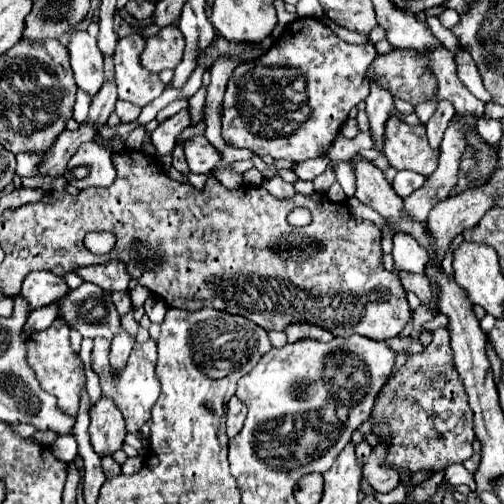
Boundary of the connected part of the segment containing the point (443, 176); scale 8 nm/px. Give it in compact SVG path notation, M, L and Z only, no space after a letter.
M457 114L453 120L451 120L451 126L447 128L445 132L445 138L443 138L443 144L441 144L441 154L439 154L439 166L437 170L425 180L425 184L415 190L411 196L405 198L405 210L415 218L415 220L427 220L427 212L431 212L431 208L435 204L439 204L439 200L445 200L451 196L451 190L457 186L457 176L459 176L459 164L461 164L461 158L467 150L467 136L463 136L463 128L459 128L459 124L471 124L471 128L475 128L475 120L471 120L469 114Z

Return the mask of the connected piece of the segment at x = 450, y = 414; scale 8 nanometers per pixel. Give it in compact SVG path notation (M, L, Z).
M447 328L435 330L431 344L389 376L375 398L371 430L387 444L387 460L383 464L391 464L399 474L409 472L409 476L415 476L421 470L437 474L451 464L463 464L471 458L471 442L475 440L471 408L451 360Z

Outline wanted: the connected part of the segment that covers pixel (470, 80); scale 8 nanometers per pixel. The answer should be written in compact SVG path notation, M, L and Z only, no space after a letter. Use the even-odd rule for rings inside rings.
M461 50L461 52L457 54L457 74L459 74L459 80L461 80L479 100L491 102L489 92L483 88L483 82L481 82L481 76L479 76L479 72L477 72L477 66L475 66L473 58L471 58L465 50Z

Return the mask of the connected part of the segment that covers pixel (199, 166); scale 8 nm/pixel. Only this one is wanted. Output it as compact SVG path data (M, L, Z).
M193 136L185 142L185 160L195 174L211 174L221 162L219 152L207 142L205 136Z

